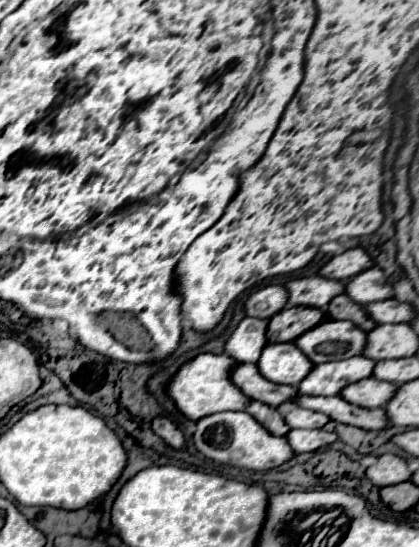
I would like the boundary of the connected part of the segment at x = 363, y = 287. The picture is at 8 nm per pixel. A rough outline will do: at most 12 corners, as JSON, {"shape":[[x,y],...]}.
{"shape":[[374,266],[346,284],[366,306],[394,296],[386,274]]}

